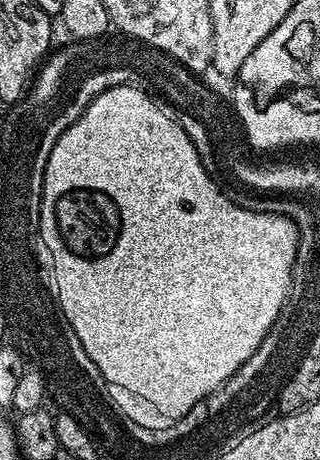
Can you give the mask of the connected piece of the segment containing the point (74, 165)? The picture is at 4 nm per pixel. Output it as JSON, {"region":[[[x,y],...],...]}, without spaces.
{"region":[[[133,83],[117,85],[111,89],[106,89],[100,95],[96,95],[96,99],[92,99],[90,106],[60,135],[59,141],[52,147],[51,157],[48,159],[47,167],[44,171],[43,195],[42,202],[40,203],[37,236],[40,239],[42,237],[42,245],[46,248],[47,255],[50,256],[51,267],[54,268],[54,285],[58,288],[58,293],[56,292],[57,305],[62,310],[63,315],[67,317],[68,323],[72,325],[73,331],[75,331],[77,338],[80,339],[80,343],[84,345],[87,353],[94,354],[99,363],[104,367],[105,378],[115,377],[121,381],[126,381],[128,387],[136,387],[137,393],[143,393],[149,397],[150,401],[153,400],[155,403],[162,404],[162,409],[166,409],[166,413],[173,414],[176,411],[183,417],[185,413],[192,411],[192,407],[203,404],[210,394],[216,392],[253,355],[256,347],[260,347],[260,343],[268,335],[268,331],[272,327],[274,320],[280,315],[281,309],[286,306],[286,298],[290,291],[291,269],[297,257],[298,227],[294,221],[284,214],[260,213],[234,202],[232,197],[228,195],[227,190],[223,186],[218,185],[205,169],[198,153],[200,149],[196,144],[195,138],[193,136],[190,138],[157,103],[159,104],[149,92],[146,92],[145,89],[139,89]]]}

